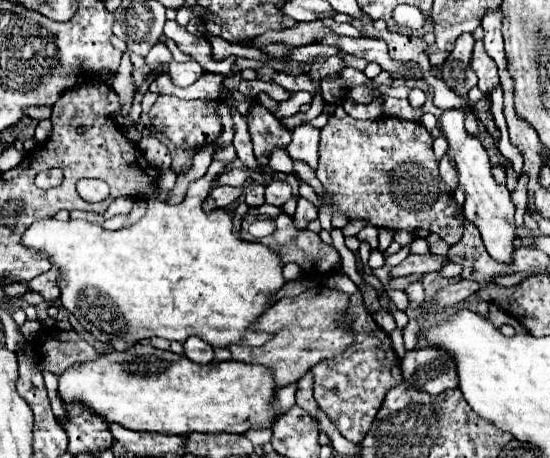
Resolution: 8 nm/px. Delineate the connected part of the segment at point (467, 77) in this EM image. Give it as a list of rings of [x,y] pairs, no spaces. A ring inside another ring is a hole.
[[[464,33],[462,37],[458,37],[454,51],[450,53],[450,57],[442,65],[444,83],[448,83],[448,87],[460,97],[466,97],[470,87],[474,87],[478,81],[476,73],[470,69],[472,47],[474,47],[474,35]]]

